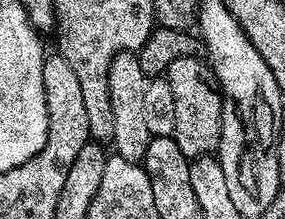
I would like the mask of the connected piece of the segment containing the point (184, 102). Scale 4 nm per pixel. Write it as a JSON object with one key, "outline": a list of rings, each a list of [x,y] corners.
{"outline":[[[200,57],[174,59],[166,74],[166,88],[174,94],[174,131],[171,135],[190,159],[215,154],[220,148],[222,111],[225,100],[211,64]]]}

